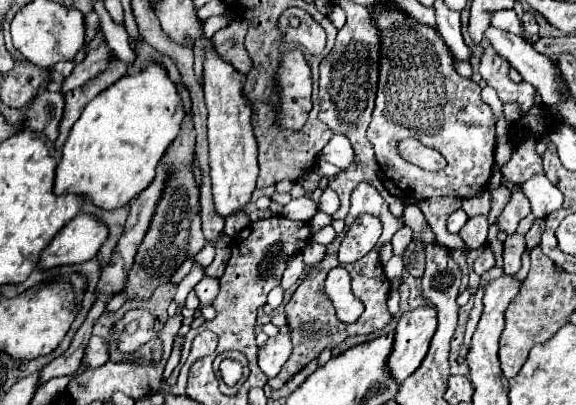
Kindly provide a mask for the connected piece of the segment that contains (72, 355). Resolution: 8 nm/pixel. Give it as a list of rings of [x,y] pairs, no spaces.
[[[112,295],[110,299],[98,299],[98,301],[92,305],[92,309],[88,311],[86,321],[84,321],[82,327],[76,331],[76,335],[74,335],[70,347],[66,349],[66,353],[60,355],[60,357],[56,357],[54,361],[50,361],[50,363],[40,371],[40,383],[46,383],[46,381],[52,379],[52,377],[72,375],[72,373],[78,369],[80,359],[82,359],[82,355],[84,355],[84,347],[86,347],[86,343],[88,343],[88,339],[90,339],[90,335],[92,335],[92,327],[94,327],[94,323],[98,321],[98,317],[106,311],[106,305],[108,305],[112,299],[114,299],[114,295]]]

